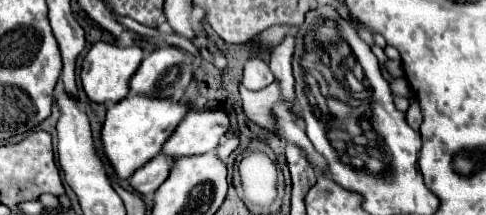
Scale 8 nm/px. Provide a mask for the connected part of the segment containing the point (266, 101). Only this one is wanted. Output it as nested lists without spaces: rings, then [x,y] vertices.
[[[242,83],[238,87],[240,87],[240,99],[242,99],[242,109],[244,109],[246,117],[254,125],[258,125],[258,127],[262,127],[262,129],[280,137],[278,123],[276,123],[276,117],[274,117],[274,107],[280,103],[278,83],[272,83],[266,89],[260,89],[260,91],[248,91]]]

